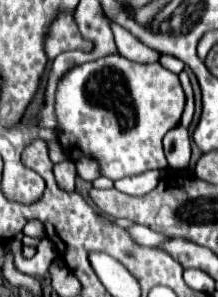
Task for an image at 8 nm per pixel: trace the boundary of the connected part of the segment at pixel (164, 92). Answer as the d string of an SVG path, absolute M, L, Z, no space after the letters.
M115 54L75 66L59 80L55 92L55 116L57 116L55 132L63 152L71 162L77 162L81 158L93 158L99 164L101 176L119 180L125 176L143 174L147 170L167 168L161 140L171 128L179 124L183 106L185 106L185 94L177 74L165 70L159 62L135 64Z

